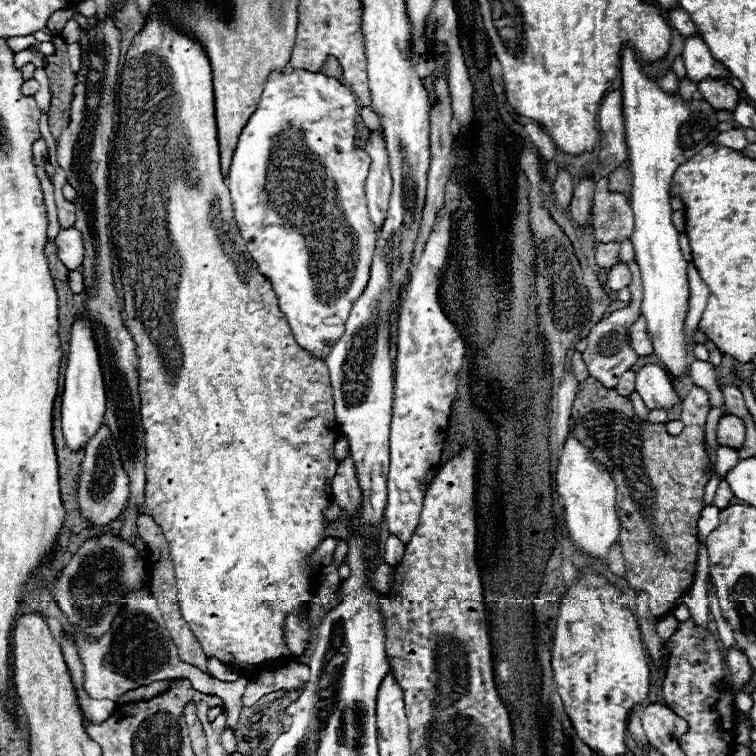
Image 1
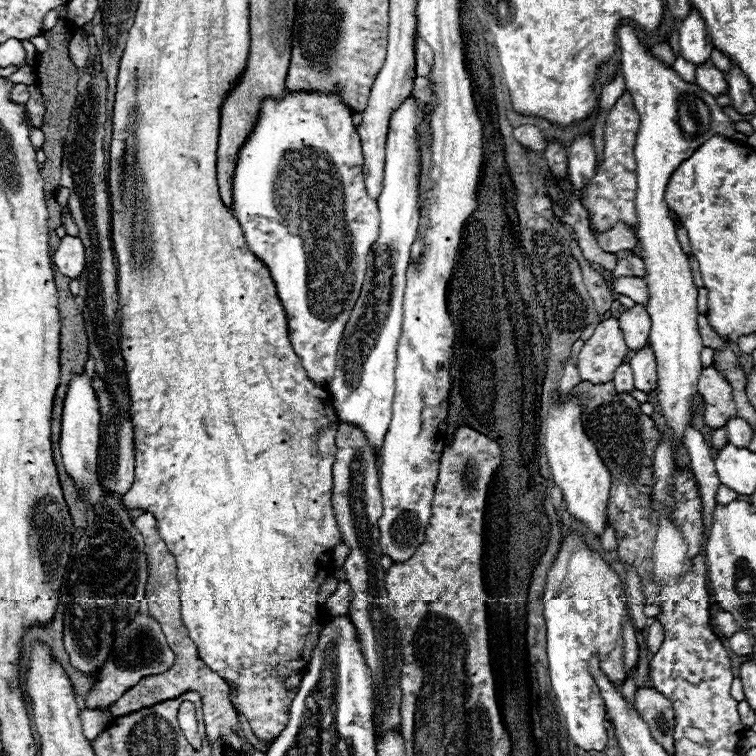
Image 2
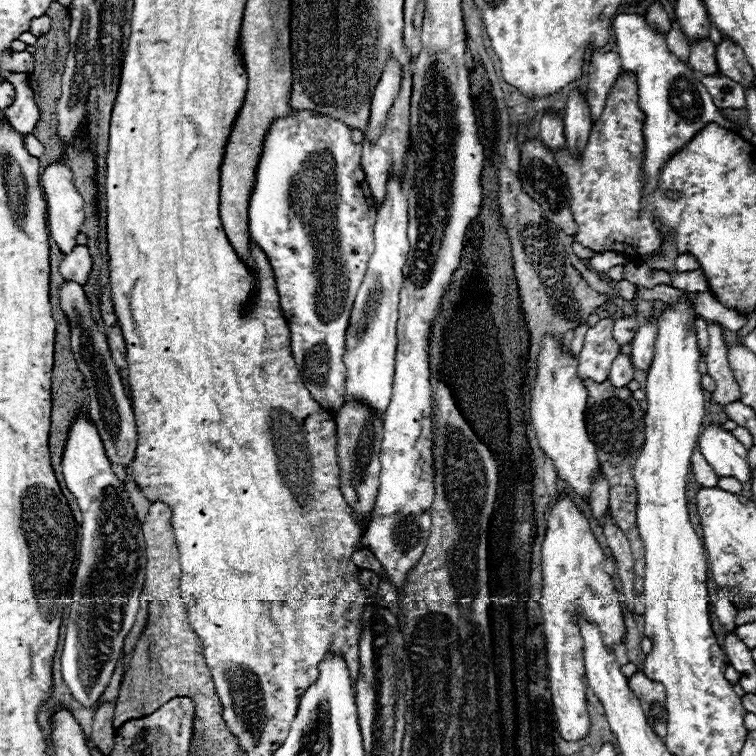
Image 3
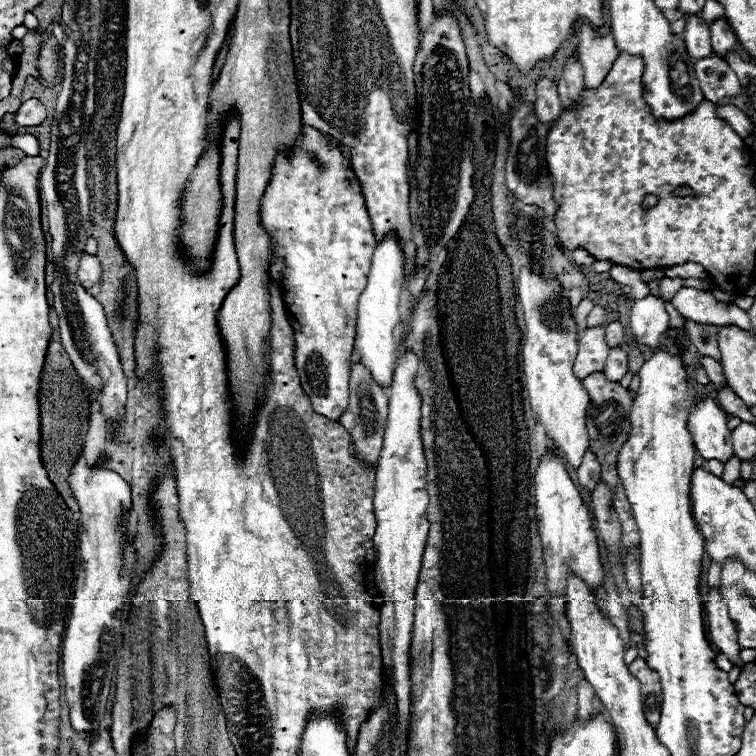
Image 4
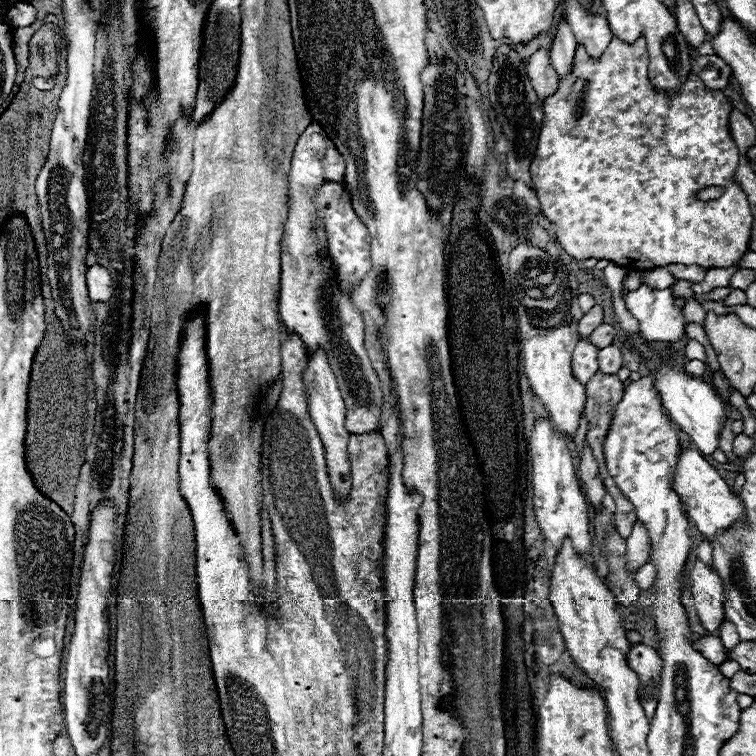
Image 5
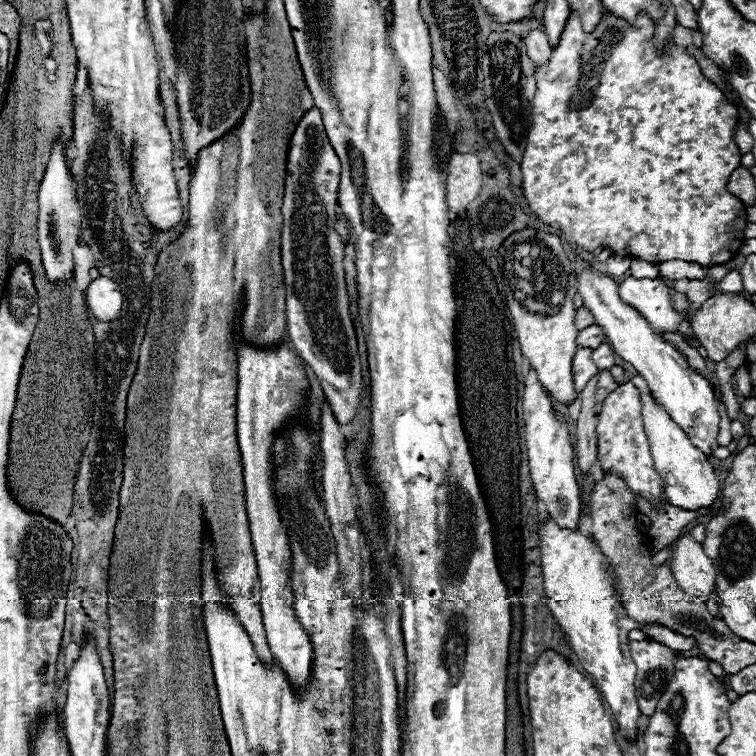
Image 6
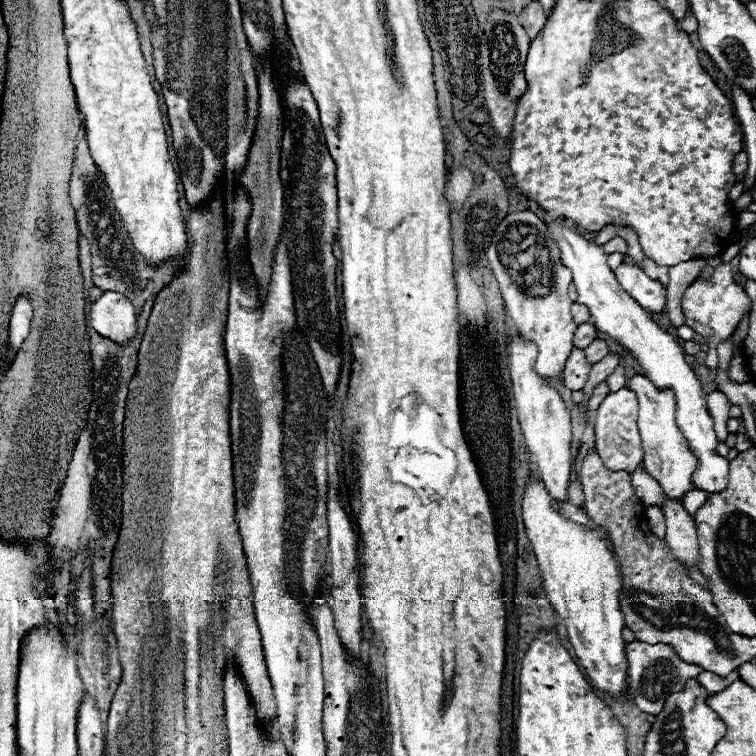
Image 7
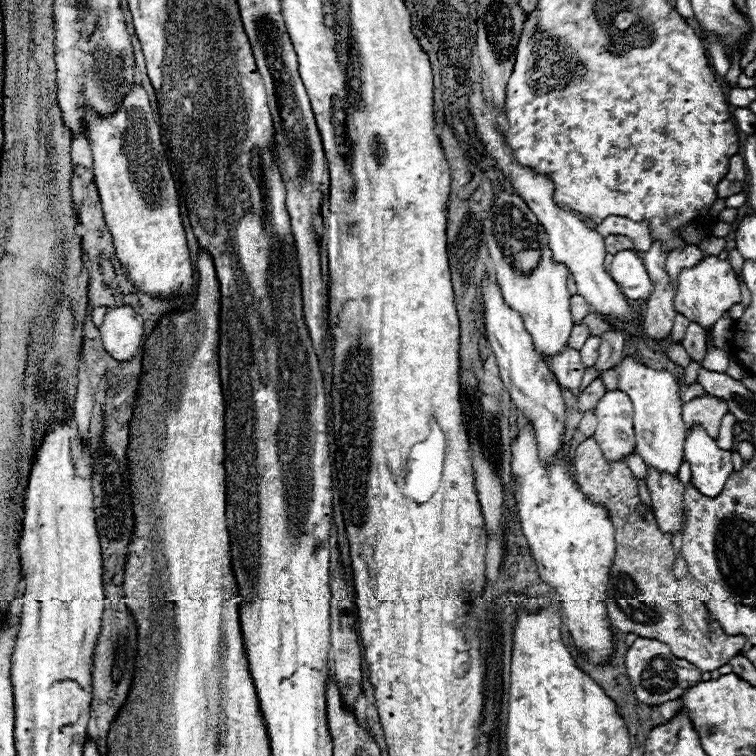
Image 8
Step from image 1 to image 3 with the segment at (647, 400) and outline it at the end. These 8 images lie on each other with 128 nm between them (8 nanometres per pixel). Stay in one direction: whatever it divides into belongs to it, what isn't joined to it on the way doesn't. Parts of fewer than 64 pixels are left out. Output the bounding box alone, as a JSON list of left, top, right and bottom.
[632,318,658,370]

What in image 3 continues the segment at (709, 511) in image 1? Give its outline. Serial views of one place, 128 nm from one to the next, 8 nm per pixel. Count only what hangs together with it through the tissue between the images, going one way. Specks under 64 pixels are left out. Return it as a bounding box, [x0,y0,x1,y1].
[690,450,718,486]

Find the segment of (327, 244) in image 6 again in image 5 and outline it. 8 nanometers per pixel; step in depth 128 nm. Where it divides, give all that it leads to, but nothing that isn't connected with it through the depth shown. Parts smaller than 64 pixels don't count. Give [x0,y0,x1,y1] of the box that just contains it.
[280,120,382,434]

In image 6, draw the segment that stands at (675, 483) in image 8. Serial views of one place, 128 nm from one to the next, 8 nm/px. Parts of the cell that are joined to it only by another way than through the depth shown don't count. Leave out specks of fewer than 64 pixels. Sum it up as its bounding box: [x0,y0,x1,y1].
[672,532,714,600]

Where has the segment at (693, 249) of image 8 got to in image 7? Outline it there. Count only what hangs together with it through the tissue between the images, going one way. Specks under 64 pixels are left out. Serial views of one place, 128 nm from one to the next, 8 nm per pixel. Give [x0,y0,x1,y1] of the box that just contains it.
[666,258,708,326]

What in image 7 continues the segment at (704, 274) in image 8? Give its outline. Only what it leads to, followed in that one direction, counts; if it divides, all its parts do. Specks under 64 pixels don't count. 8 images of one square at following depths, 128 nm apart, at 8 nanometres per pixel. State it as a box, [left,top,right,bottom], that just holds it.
[682,264,750,370]

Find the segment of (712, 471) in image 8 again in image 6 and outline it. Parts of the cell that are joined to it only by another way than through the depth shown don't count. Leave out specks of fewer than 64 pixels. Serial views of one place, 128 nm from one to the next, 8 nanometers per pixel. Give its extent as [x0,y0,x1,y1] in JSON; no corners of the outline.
[576,266,720,456]

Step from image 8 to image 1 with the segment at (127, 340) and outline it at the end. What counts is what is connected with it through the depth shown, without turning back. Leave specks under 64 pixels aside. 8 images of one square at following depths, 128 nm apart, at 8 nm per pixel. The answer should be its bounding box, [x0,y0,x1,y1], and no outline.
[56,228,84,272]

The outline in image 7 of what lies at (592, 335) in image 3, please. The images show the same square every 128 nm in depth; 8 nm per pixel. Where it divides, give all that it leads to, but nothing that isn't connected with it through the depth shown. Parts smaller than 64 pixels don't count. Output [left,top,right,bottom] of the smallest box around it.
[562,348,590,390]

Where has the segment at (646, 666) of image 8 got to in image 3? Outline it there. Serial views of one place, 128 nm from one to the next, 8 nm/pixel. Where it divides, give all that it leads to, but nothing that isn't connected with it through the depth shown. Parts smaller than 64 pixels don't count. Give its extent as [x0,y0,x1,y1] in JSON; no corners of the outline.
[630,670,668,738]

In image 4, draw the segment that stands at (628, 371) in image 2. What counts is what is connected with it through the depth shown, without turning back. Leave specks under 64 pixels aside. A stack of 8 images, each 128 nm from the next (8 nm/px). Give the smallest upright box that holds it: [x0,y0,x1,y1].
[604,346,628,382]

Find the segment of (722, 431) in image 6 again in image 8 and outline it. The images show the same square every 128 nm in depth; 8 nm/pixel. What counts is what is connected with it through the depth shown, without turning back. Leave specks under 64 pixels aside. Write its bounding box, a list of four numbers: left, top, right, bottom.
[684,396,728,438]

